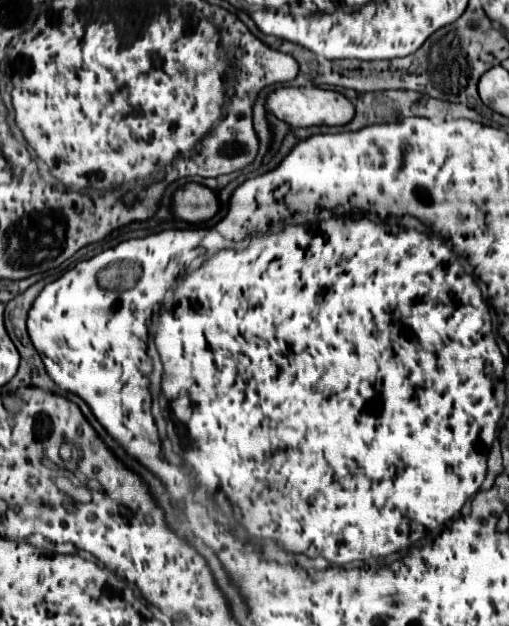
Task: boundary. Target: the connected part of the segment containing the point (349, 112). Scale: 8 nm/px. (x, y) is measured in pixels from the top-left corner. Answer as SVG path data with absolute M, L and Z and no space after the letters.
M284 86L276 88L266 96L266 112L274 114L278 120L290 124L292 128L302 126L344 126L354 116L354 106L334 90L308 86L308 88L296 88L296 86Z

